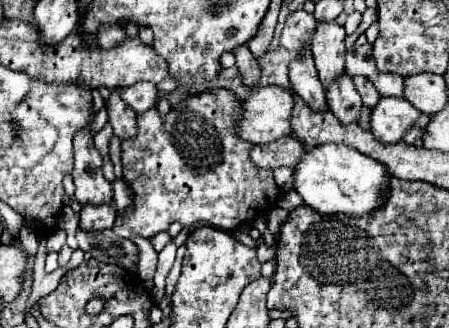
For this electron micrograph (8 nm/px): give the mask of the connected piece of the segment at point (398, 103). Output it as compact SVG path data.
M383 97L377 103L377 109L371 111L371 133L381 143L397 143L413 129L419 115L419 109L413 109L407 99Z

